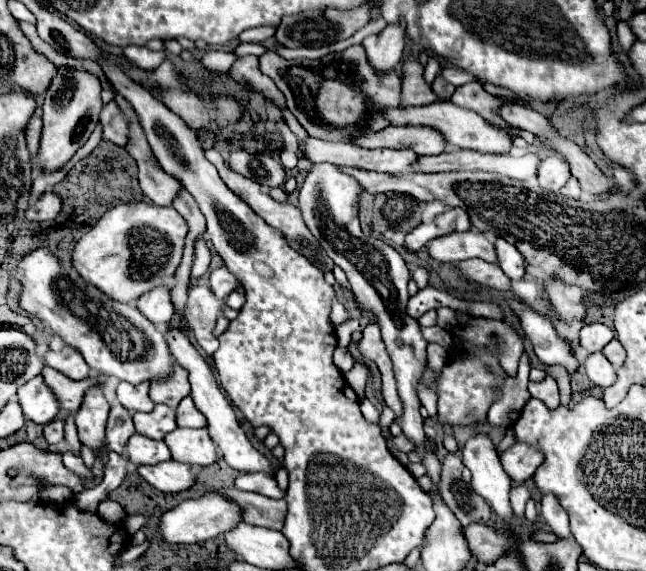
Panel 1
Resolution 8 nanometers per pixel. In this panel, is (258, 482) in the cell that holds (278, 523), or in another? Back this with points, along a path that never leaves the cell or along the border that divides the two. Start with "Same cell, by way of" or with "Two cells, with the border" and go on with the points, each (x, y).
Two cells, with the border (235, 488), (238, 488), (242, 491), (259, 493), (260, 495), (265, 495), (266, 497), (271, 497), (275, 500), (285, 499)

